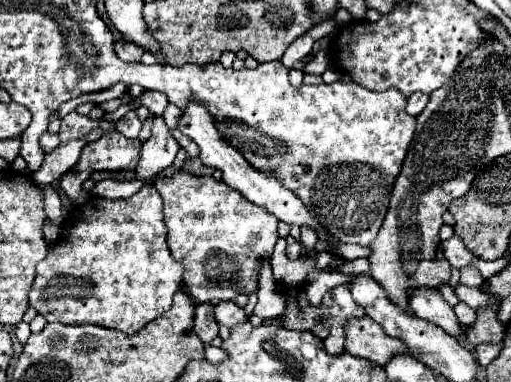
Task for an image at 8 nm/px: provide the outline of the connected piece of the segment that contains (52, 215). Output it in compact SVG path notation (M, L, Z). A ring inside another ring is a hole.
M40 186L42 192L44 192L44 210L46 210L46 216L48 220L54 224L54 226L62 226L64 222L64 216L62 216L62 202L60 202L60 196L56 194L56 190L52 186Z

